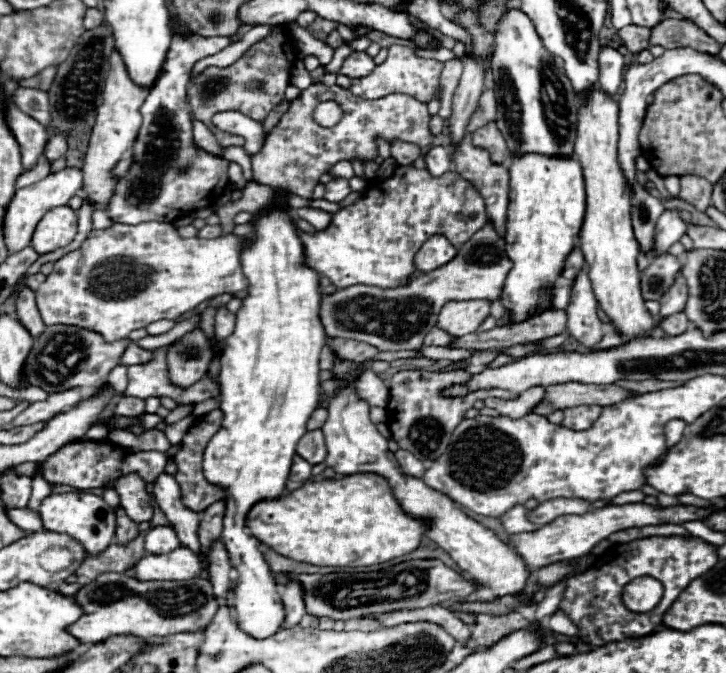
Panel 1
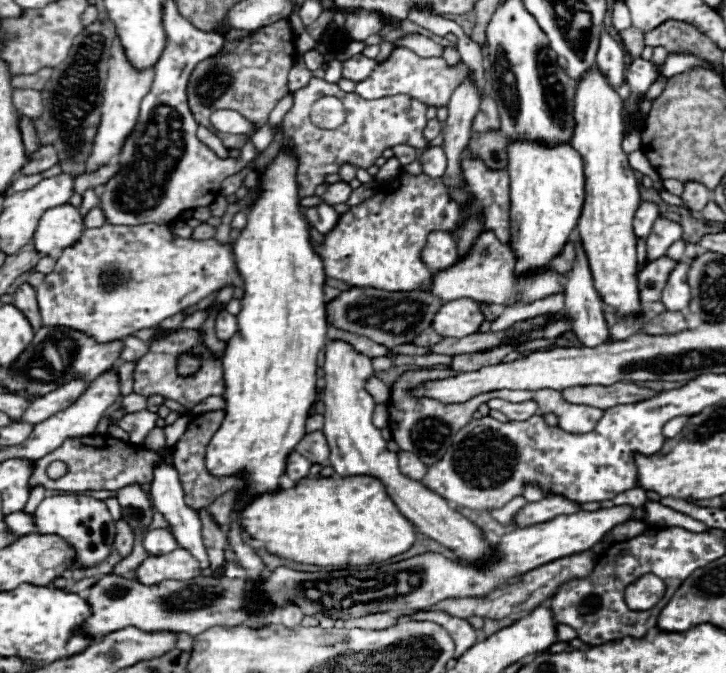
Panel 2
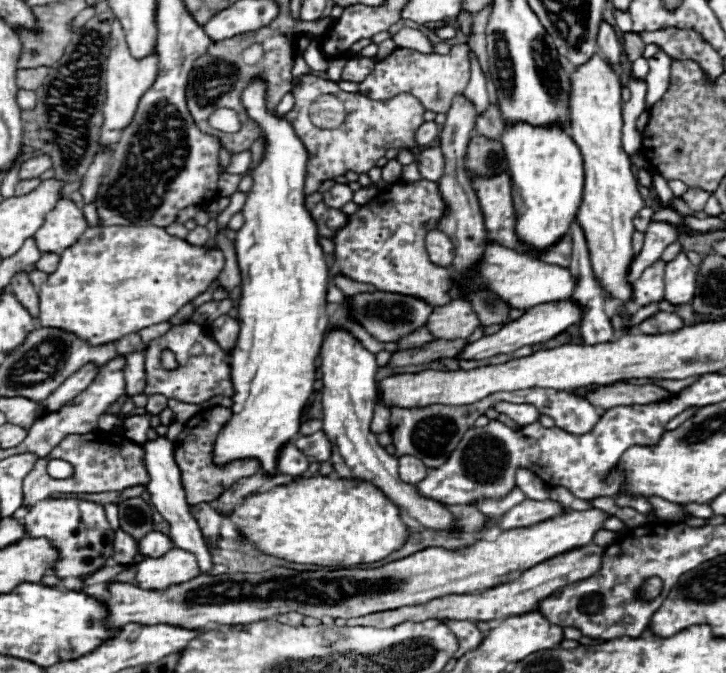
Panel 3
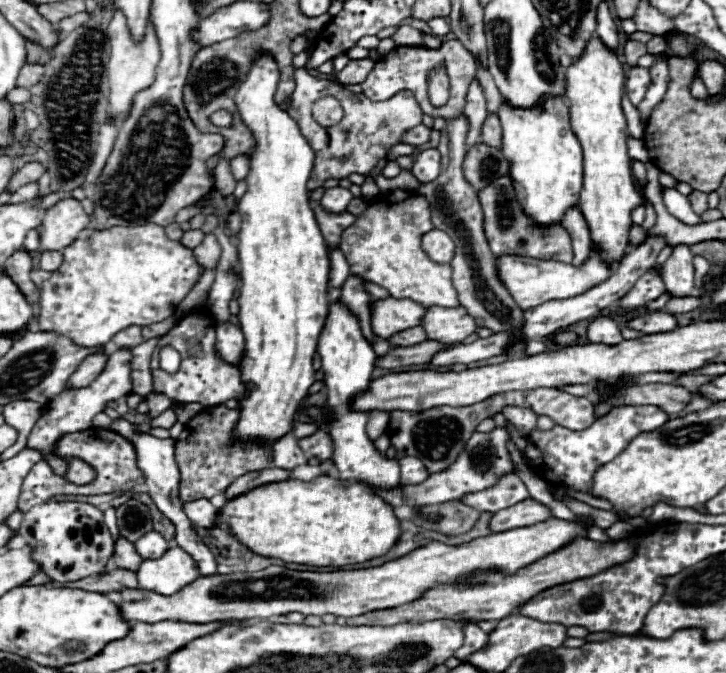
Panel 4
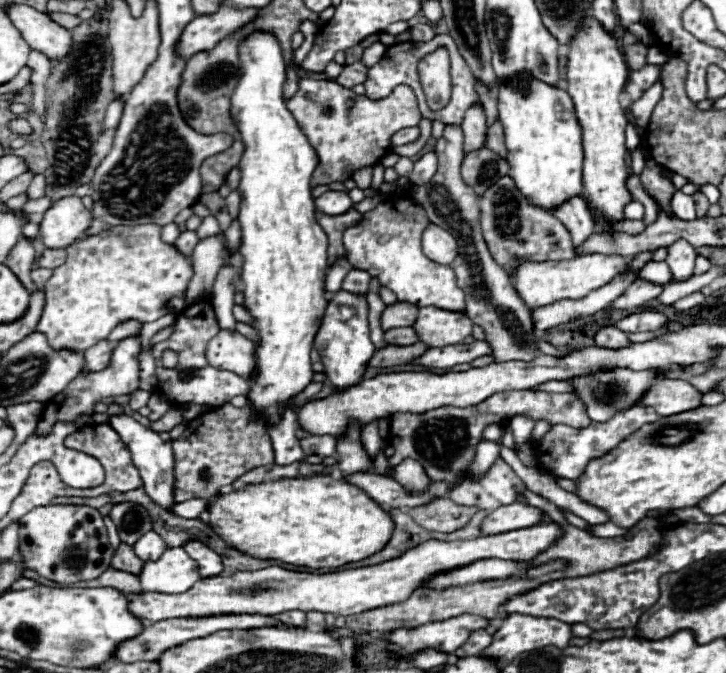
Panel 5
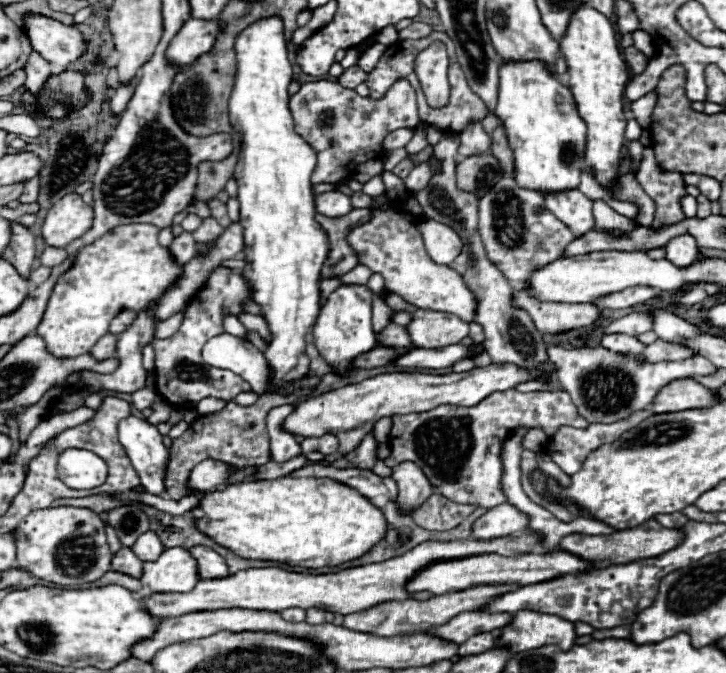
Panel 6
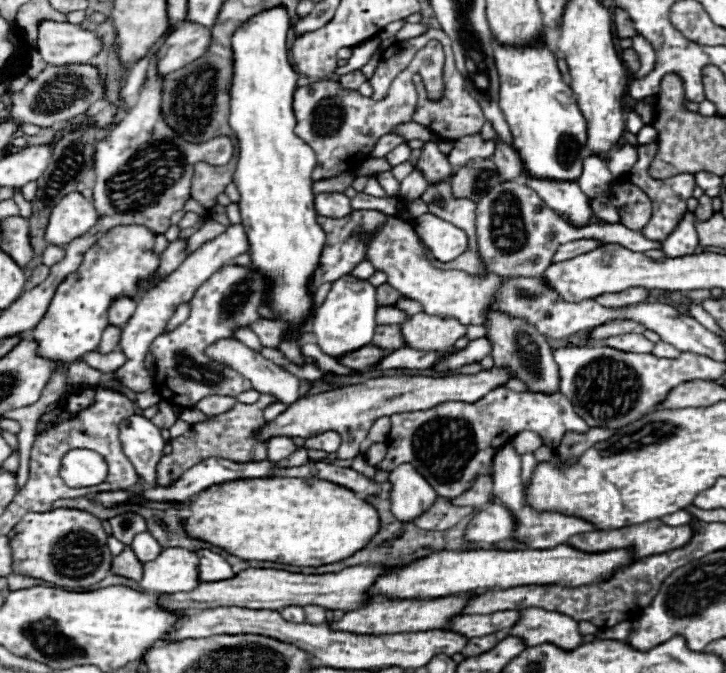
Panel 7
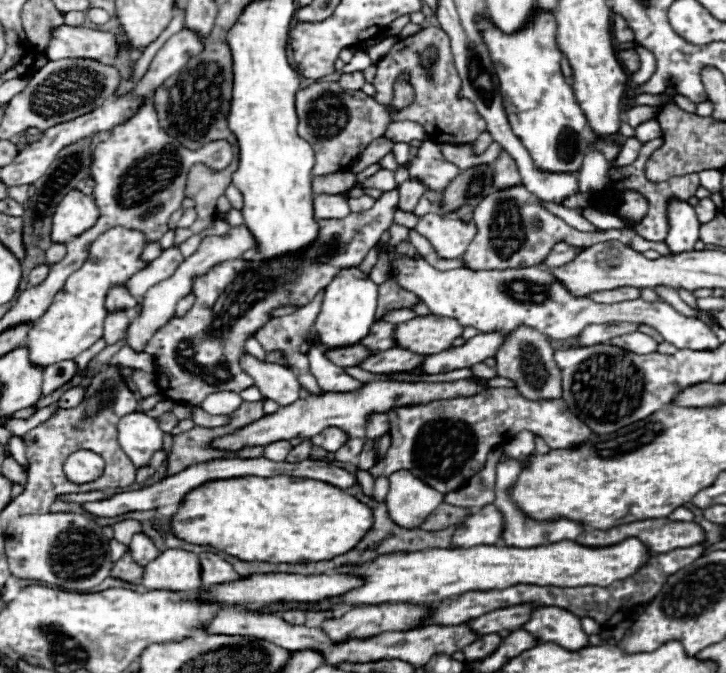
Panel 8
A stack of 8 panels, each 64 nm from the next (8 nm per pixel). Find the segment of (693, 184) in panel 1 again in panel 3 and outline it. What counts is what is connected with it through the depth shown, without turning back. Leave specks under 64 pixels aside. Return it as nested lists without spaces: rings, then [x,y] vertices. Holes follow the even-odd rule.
[[[688,188],[688,192],[682,196],[682,200],[696,212],[704,210],[704,204],[706,204],[708,198],[710,198],[710,192],[700,190],[700,188]]]

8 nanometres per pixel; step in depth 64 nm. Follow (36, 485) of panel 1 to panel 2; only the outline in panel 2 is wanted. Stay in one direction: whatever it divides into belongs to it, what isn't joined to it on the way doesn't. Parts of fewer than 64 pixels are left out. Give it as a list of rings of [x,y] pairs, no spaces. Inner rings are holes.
[[[38,485],[31,490],[30,497],[24,508],[22,509],[23,512],[32,514],[40,504],[40,502],[46,497],[47,491],[46,489]]]

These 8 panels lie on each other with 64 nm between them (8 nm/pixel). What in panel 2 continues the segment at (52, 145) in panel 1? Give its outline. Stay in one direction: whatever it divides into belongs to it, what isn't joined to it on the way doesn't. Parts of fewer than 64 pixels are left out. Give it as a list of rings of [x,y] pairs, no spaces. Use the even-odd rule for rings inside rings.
[[[42,146],[34,158],[22,168],[22,174],[36,174],[36,172],[44,172],[48,168],[52,168],[58,162],[58,152],[54,150],[54,146]]]

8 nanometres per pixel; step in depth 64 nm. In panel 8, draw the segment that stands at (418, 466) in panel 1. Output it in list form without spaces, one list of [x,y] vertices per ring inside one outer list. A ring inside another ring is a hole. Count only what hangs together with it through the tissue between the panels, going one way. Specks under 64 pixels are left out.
[[[398,470],[390,474],[386,504],[390,518],[398,526],[418,528],[442,500],[444,496],[440,492],[434,492],[434,488],[416,480],[410,470]]]

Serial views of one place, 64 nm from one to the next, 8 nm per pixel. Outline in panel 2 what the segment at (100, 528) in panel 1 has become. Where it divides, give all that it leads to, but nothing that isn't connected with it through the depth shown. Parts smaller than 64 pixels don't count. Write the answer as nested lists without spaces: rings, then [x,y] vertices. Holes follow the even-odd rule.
[[[46,496],[32,516],[40,534],[58,534],[76,548],[76,564],[94,566],[114,548],[116,526],[104,500],[92,496]]]

